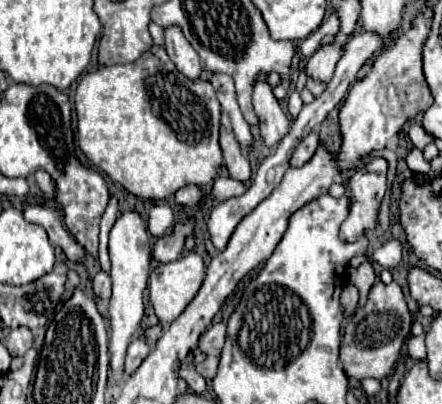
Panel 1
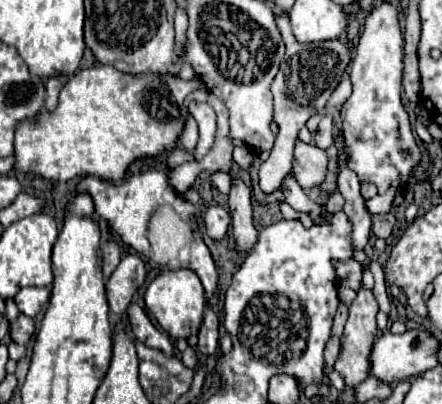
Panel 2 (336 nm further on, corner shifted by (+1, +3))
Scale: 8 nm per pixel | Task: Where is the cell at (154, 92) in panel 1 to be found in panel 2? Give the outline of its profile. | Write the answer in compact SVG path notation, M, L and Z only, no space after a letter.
M94 65L94 67L88 67L88 69L82 69L78 71L74 77L68 79L68 83L62 87L60 91L60 99L58 99L58 107L52 111L52 113L40 113L34 121L22 121L16 129L16 139L14 139L14 155L16 155L16 169L20 169L22 173L28 173L28 175L38 175L38 177L44 177L44 179L52 179L52 181L70 181L74 177L82 177L82 175L96 175L100 179L106 179L106 181L120 181L124 177L124 173L128 171L128 167L136 161L136 159L144 159L144 157L158 157L162 153L170 153L182 131L184 131L184 125L186 125L186 119L188 119L188 109L184 105L186 97L198 89L198 81L196 77L190 79L190 81L184 81L176 75L170 75L170 73L122 73L118 71L116 67L112 65Z

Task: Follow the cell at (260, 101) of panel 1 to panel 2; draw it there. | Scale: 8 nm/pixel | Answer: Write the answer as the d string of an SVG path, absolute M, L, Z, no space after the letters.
M296 141L294 147L294 163L292 175L300 183L300 187L316 187L324 181L326 175L326 153L316 145L306 145L304 141Z

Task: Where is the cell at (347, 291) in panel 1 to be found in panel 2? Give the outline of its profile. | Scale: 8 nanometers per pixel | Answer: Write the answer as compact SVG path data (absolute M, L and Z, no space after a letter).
M386 213L386 215L374 215L374 217L372 217L372 231L374 231L374 235L376 235L376 237L388 239L388 237L392 235L394 223L396 223L394 213Z

